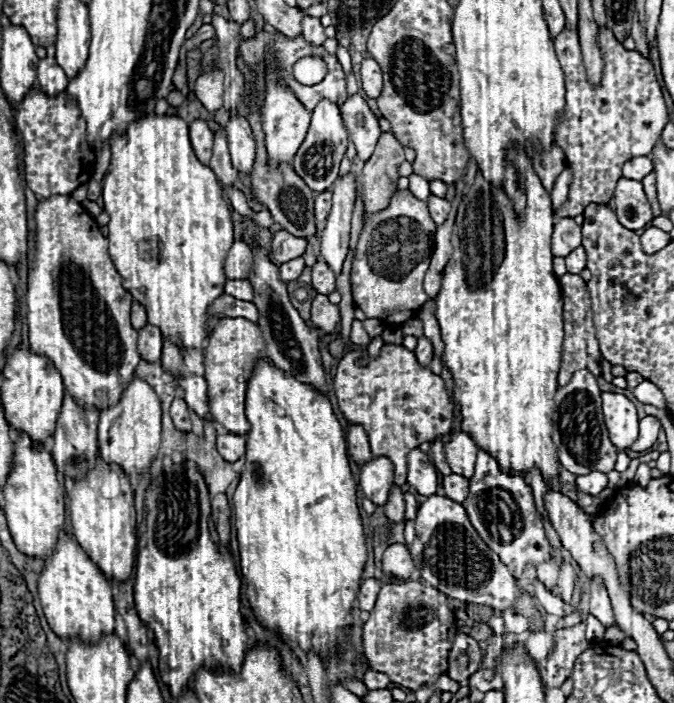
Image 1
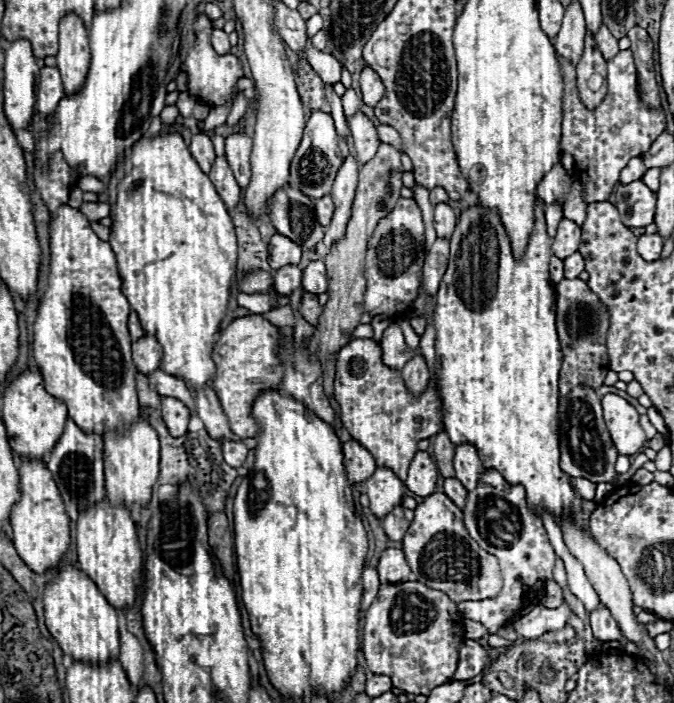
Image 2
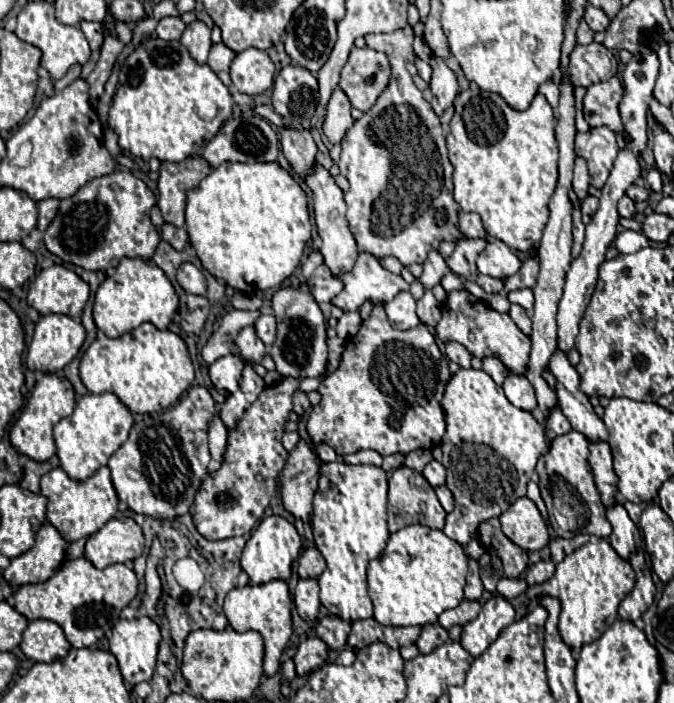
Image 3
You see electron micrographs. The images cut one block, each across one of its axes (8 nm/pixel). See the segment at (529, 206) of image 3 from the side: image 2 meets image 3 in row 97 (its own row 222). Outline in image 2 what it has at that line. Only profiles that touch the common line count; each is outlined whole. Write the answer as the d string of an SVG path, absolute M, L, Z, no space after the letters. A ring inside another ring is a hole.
M536 202L536 224L534 232L530 236L526 254L520 262L514 260L512 250L510 250L510 240L504 232L504 226L498 218L496 212L486 212L480 204L468 208L460 220L456 222L456 230L450 240L450 258L448 258L448 270L440 280L440 288L436 294L436 312L434 312L434 328L436 328L436 364L438 369L434 376L438 380L438 390L440 390L440 400L442 400L442 410L444 410L444 430L450 436L450 440L460 446L460 442L472 442L476 446L480 460L484 462L486 468L496 470L504 476L508 484L522 484L526 488L526 498L528 498L528 508L540 516L542 510L546 510L558 524L562 516L566 518L576 518L580 512L580 502L578 496L570 484L570 476L560 470L560 450L558 450L558 374L562 366L562 350L556 334L556 314L554 314L554 286L550 282L548 274L548 262L550 262L552 250L550 250L550 238L546 234L546 224L544 224L544 210L542 202Z

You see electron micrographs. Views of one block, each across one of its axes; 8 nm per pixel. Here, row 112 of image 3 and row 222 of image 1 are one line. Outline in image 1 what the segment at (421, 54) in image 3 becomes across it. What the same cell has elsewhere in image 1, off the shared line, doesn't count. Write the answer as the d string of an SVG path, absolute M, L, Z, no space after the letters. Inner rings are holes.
M430 194L428 196L428 208L430 208L430 214L432 214L432 218L434 218L434 222L440 226L446 218L448 218L448 214L450 214L450 202L446 200L446 198L438 198L438 196L434 196L434 194Z

